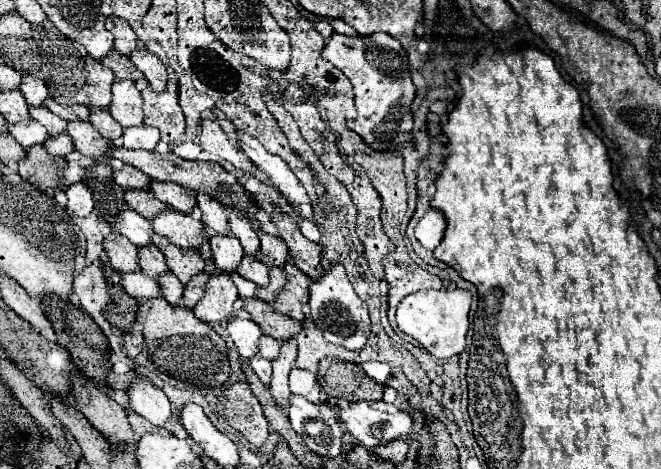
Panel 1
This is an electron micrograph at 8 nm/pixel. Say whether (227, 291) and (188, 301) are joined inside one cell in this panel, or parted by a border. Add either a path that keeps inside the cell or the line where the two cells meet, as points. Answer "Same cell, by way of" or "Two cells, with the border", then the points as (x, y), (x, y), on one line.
Two cells, with the border (193, 309), (199, 303), (199, 300), (203, 299), (204, 285), (207, 283), (209, 275), (208, 270)

